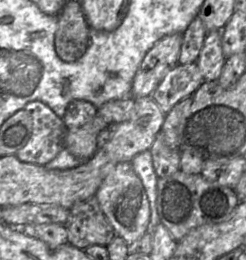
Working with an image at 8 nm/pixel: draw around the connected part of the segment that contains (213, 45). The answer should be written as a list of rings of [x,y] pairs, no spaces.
[[[212,30],[206,34],[197,65],[205,81],[217,81],[225,65],[222,50],[221,31]]]

